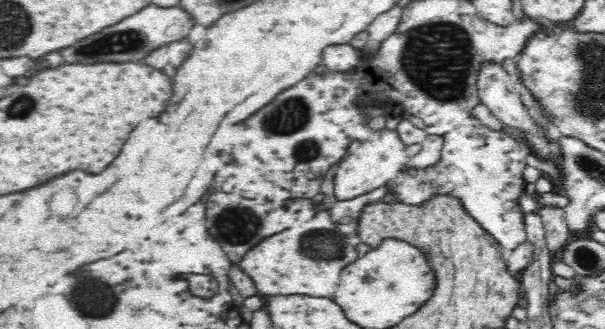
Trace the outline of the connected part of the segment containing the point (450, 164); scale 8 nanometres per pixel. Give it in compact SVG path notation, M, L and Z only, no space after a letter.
M471 119L471 127L467 125L459 126L459 129L445 133L444 143L441 151L441 161L439 165L425 167L421 171L401 171L399 177L395 177L389 183L389 191L395 200L407 202L411 205L419 205L428 200L433 194L451 194L458 197L467 212L491 234L501 247L508 252L517 249L526 240L526 231L523 223L523 211L518 202L523 194L526 181L523 179L523 171L527 167L525 157L533 154L531 147L520 141L511 140L502 130L494 131L482 124L478 119Z

